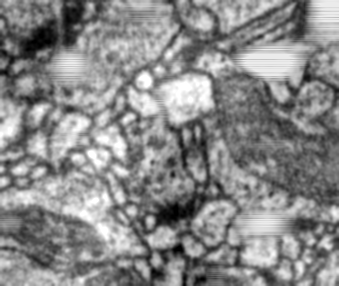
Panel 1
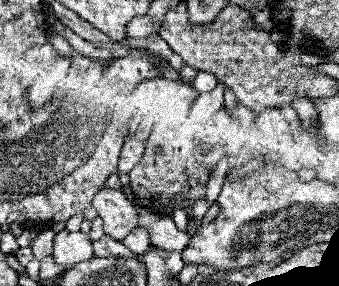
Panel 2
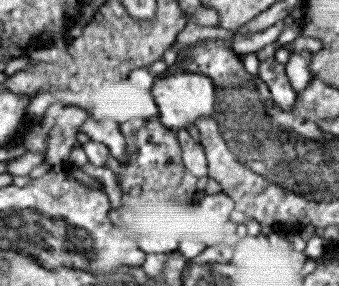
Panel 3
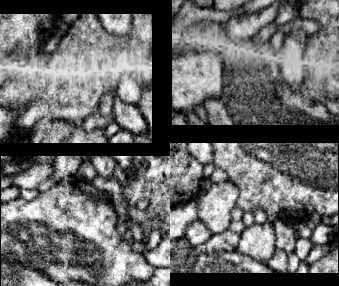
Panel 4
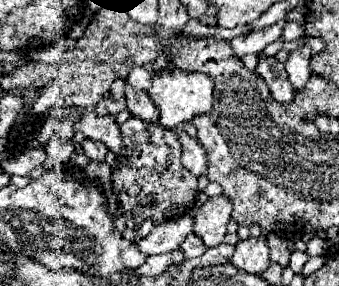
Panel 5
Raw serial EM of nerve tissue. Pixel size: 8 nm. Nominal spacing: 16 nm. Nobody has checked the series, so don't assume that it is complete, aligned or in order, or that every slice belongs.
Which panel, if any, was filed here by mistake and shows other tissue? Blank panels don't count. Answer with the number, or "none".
none

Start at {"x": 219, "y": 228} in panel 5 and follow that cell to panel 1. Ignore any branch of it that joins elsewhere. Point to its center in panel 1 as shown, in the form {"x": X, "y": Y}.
{"x": 208, "y": 227}

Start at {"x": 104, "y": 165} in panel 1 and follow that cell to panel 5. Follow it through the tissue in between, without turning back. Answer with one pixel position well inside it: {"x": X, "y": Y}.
{"x": 95, "y": 150}

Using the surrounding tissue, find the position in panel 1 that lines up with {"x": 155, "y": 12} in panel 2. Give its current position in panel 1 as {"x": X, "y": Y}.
{"x": 184, "y": 5}

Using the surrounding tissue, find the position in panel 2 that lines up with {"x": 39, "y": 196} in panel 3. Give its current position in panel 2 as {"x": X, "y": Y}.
{"x": 289, "y": 191}

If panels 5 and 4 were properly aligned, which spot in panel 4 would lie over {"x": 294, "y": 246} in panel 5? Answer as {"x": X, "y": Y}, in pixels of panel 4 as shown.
{"x": 300, "y": 233}

